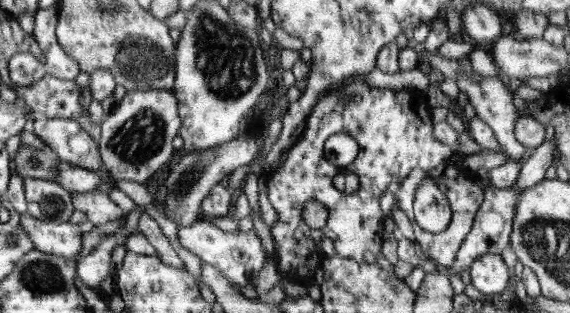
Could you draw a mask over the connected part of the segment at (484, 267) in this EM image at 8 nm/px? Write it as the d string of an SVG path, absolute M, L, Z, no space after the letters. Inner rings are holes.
M500 254L479 255L469 267L473 287L484 295L500 295L509 284L508 266Z

